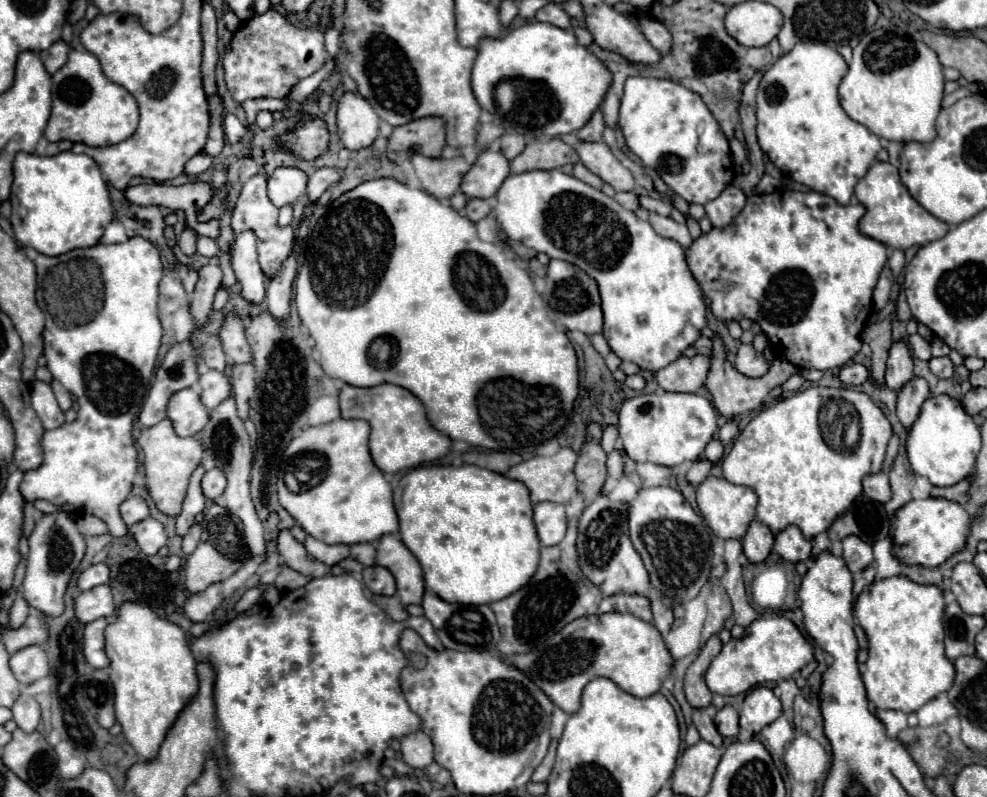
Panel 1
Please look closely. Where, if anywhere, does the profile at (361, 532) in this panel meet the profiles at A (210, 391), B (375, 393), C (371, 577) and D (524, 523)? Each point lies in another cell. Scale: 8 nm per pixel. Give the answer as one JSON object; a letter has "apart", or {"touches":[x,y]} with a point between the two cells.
{"A":"apart","B":{"touches":[368,441]},"C":"apart","D":{"touches":[395,510]}}

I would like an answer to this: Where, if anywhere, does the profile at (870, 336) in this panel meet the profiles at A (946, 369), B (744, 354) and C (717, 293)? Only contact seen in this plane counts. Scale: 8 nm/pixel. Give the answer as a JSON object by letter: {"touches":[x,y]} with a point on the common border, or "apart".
{"A":"apart","B":"apart","C":{"touches":[861,332]}}

